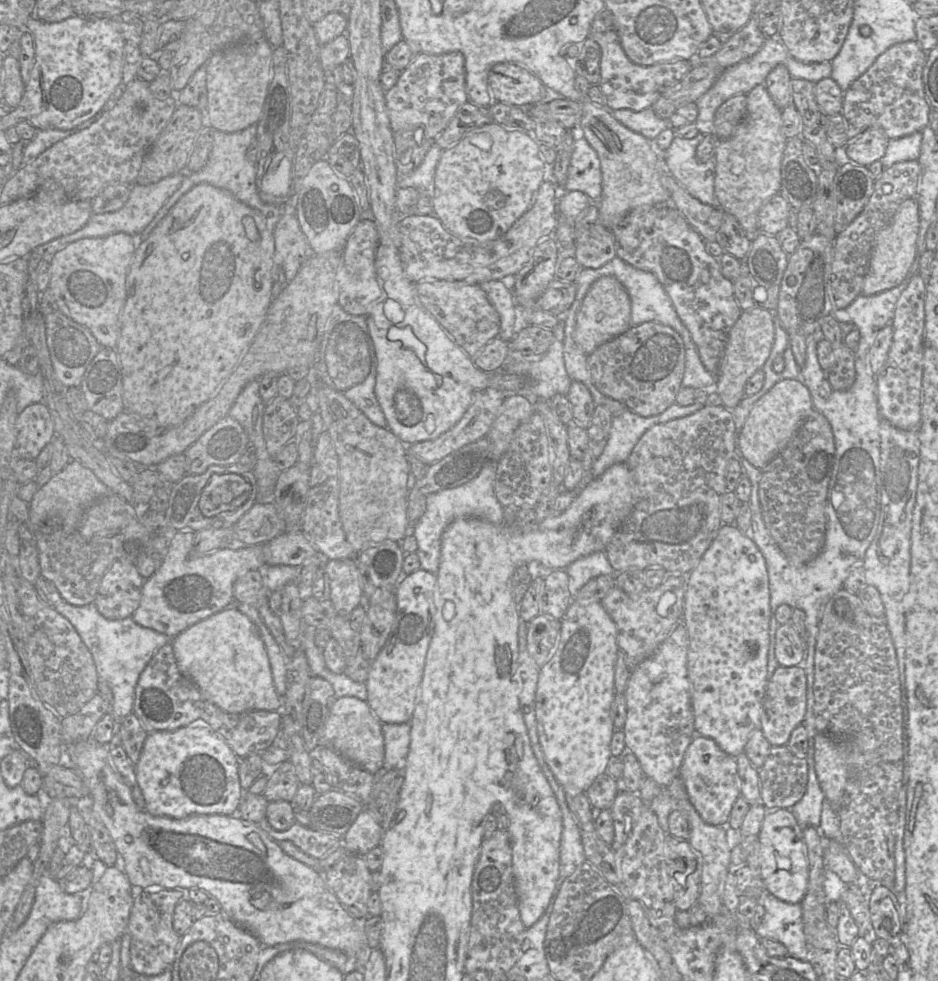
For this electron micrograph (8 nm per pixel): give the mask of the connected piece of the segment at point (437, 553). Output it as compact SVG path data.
M488 461L479 474L471 481L450 489L441 490L426 496L426 510L414 524L410 533L417 540L417 555L420 568L436 574L441 556L441 536L447 526L457 518L476 517L494 525L502 525L504 507L498 501L494 491L498 461Z

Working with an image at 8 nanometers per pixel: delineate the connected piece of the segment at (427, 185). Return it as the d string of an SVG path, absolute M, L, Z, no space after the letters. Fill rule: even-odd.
M433 143L428 152L426 153L422 163L411 174L407 176L398 175L397 179L398 188L414 188L420 193L431 195L431 201L432 201L432 192L434 188L434 175L442 151L443 149L441 149L437 144Z

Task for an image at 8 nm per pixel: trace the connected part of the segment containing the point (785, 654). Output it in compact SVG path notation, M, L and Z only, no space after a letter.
M791 621L776 630L775 657L780 666L791 667L803 664L806 658L806 642L796 631Z

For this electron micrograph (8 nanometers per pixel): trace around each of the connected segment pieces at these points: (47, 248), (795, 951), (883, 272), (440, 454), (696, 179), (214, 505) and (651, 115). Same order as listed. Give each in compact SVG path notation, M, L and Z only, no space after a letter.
M177 173L149 185L134 184L131 186L128 201L121 209L103 214L92 214L88 222L78 231L39 245L33 250L33 253L38 255L40 259L51 259L58 251L75 241L88 237L106 237L118 232L124 232L136 237L136 239L142 238L144 229L151 223L166 201L180 187L184 176L185 173Z
M770 893L757 900L765 908L764 918L755 930L759 938L777 940L785 945L788 955L807 960L809 947L803 930L801 904L784 902Z
M916 198L904 201L891 221L876 236L871 251L868 273L863 283L862 295L871 296L899 286L916 256L916 242L919 231L919 205Z
M494 388L481 390L477 393L475 400L465 412L461 420L454 427L434 440L407 445L406 455L413 455L426 465L431 465L459 450L463 446L486 437L505 399L505 393L500 390Z
M700 133L692 139L675 136L661 155L668 170L690 195L706 205L718 207L714 188L715 159L700 162L696 158L696 148L704 136Z
M214 474L202 490L199 510L205 517L236 510L248 500L251 491L250 483L239 474Z
M651 107L639 112L618 109L612 111L612 115L625 127L650 141L654 141L663 130L670 126L669 120L658 117Z

